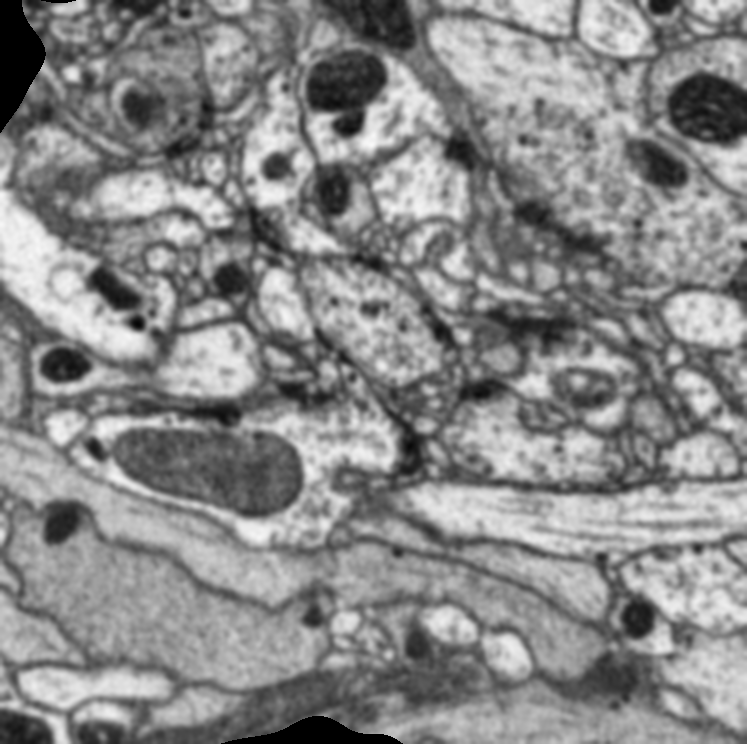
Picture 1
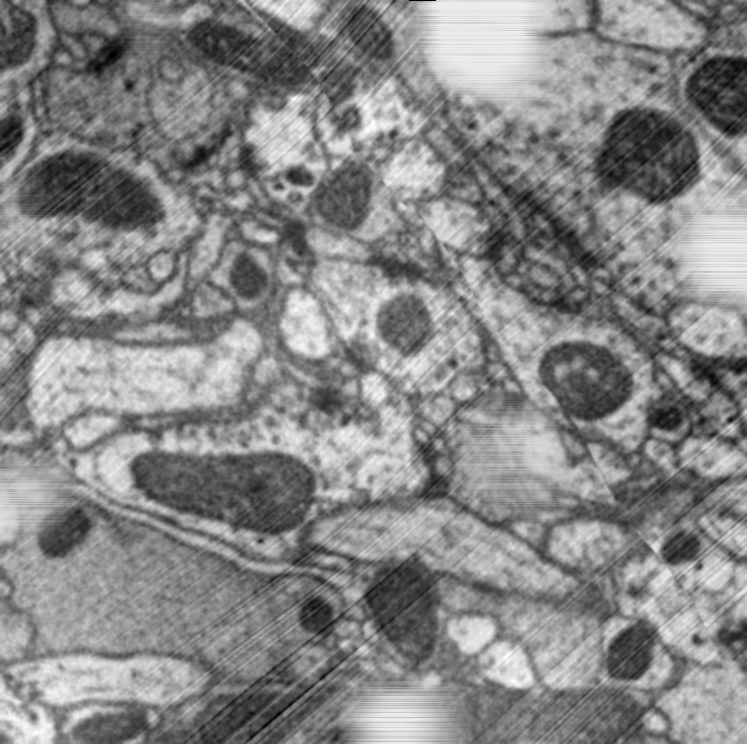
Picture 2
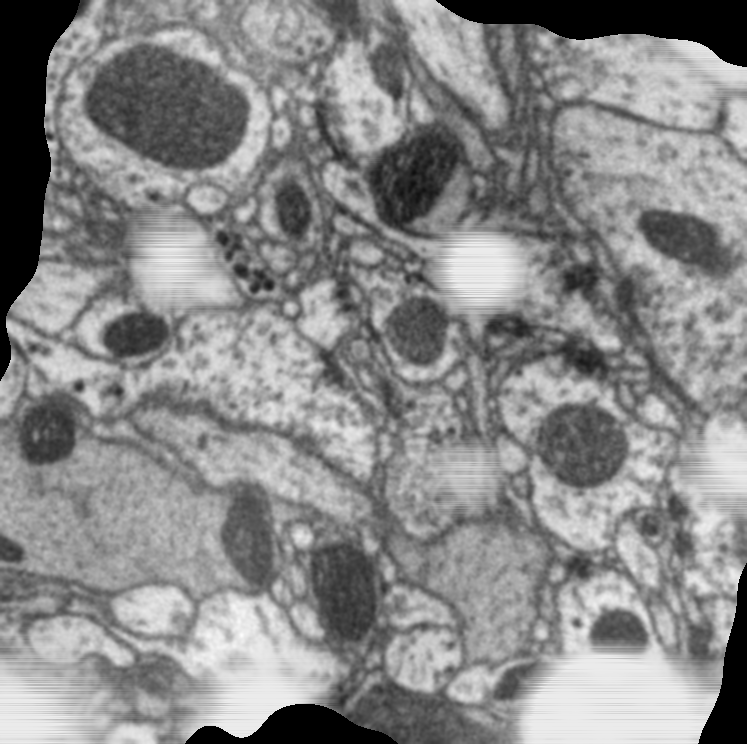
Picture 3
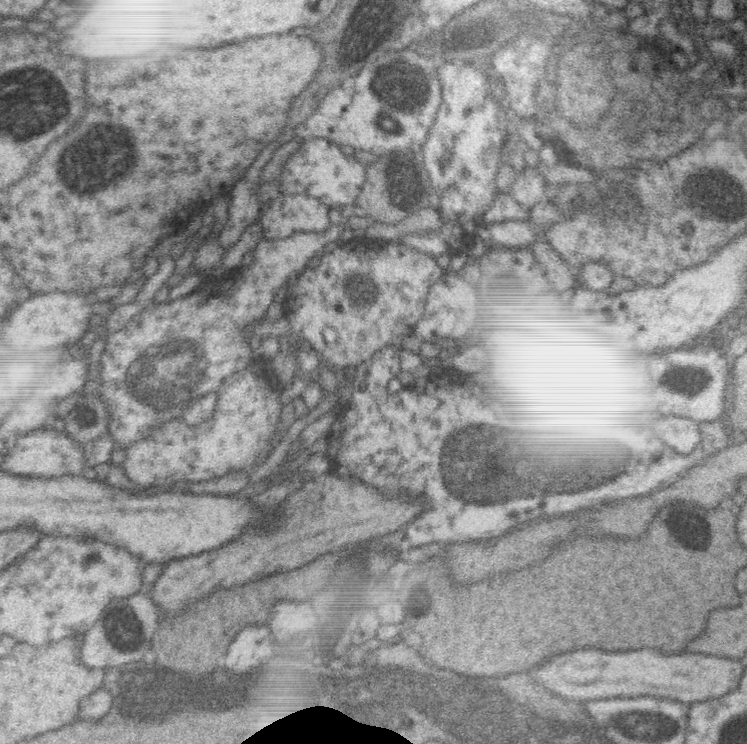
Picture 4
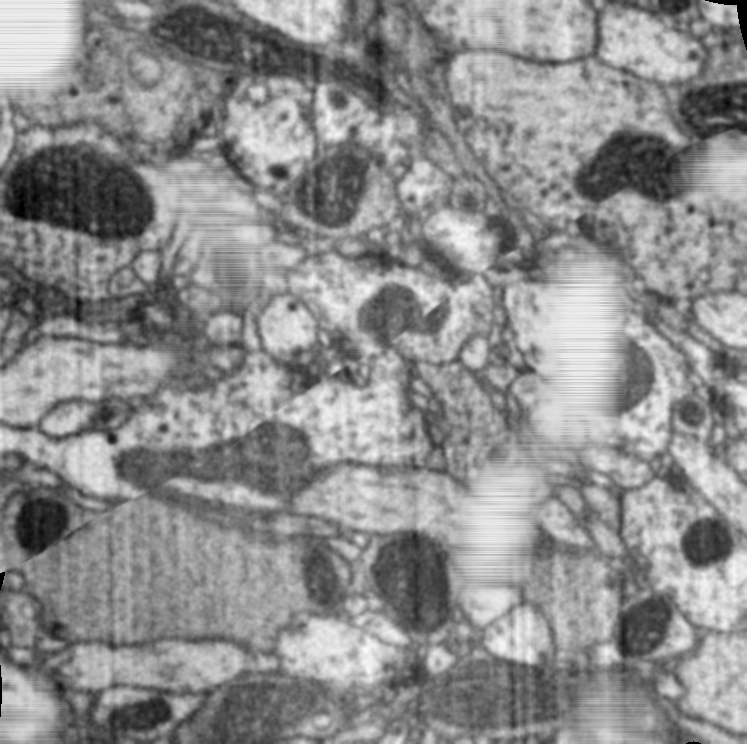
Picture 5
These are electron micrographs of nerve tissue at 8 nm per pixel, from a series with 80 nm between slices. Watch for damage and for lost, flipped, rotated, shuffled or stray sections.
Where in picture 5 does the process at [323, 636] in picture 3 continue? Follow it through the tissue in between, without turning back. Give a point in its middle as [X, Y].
[380, 624]

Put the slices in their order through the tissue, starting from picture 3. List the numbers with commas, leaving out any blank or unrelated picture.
3, 5, 2, 4, 1

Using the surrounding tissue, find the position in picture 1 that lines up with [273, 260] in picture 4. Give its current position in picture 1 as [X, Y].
[462, 297]

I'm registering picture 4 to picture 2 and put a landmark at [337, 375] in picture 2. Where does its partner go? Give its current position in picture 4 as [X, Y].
[420, 350]

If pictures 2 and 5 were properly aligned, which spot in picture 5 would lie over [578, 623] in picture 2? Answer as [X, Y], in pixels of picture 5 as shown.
[589, 598]

